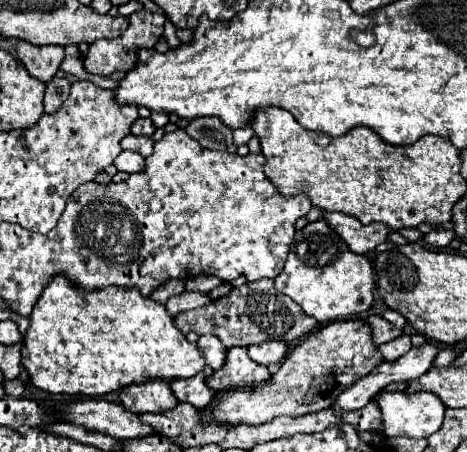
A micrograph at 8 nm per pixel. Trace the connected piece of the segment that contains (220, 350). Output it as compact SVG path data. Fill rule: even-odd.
M206 334L206 336L200 336L198 340L198 348L202 350L204 358L206 358L206 364L214 370L222 368L224 360L226 360L226 352L228 348L214 336L214 334Z

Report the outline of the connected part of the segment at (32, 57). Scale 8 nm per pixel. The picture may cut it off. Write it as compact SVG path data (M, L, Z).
M20 42L18 58L26 66L30 76L42 82L50 82L54 74L60 70L60 64L64 60L64 48L62 46L32 46L32 44Z

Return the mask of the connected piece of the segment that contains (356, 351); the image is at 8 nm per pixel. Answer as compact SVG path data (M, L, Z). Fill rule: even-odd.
M362 318L330 322L328 326L306 336L302 344L284 358L280 370L270 380L254 388L218 394L218 404L210 404L210 408L202 410L202 418L230 426L258 426L278 416L304 416L310 412L320 412L330 408L340 392L370 374L380 362L384 362L384 356L378 352L378 346L372 340L368 322Z

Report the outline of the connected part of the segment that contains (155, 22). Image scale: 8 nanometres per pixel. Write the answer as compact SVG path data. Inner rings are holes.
M148 10L134 12L132 16L128 16L128 28L118 38L96 40L90 44L88 54L84 56L84 70L90 74L98 74L98 76L110 76L114 72L128 72L136 68L138 52L142 48L150 50L156 46L156 42L164 34L164 22L166 22L166 16L162 12L148 12Z

